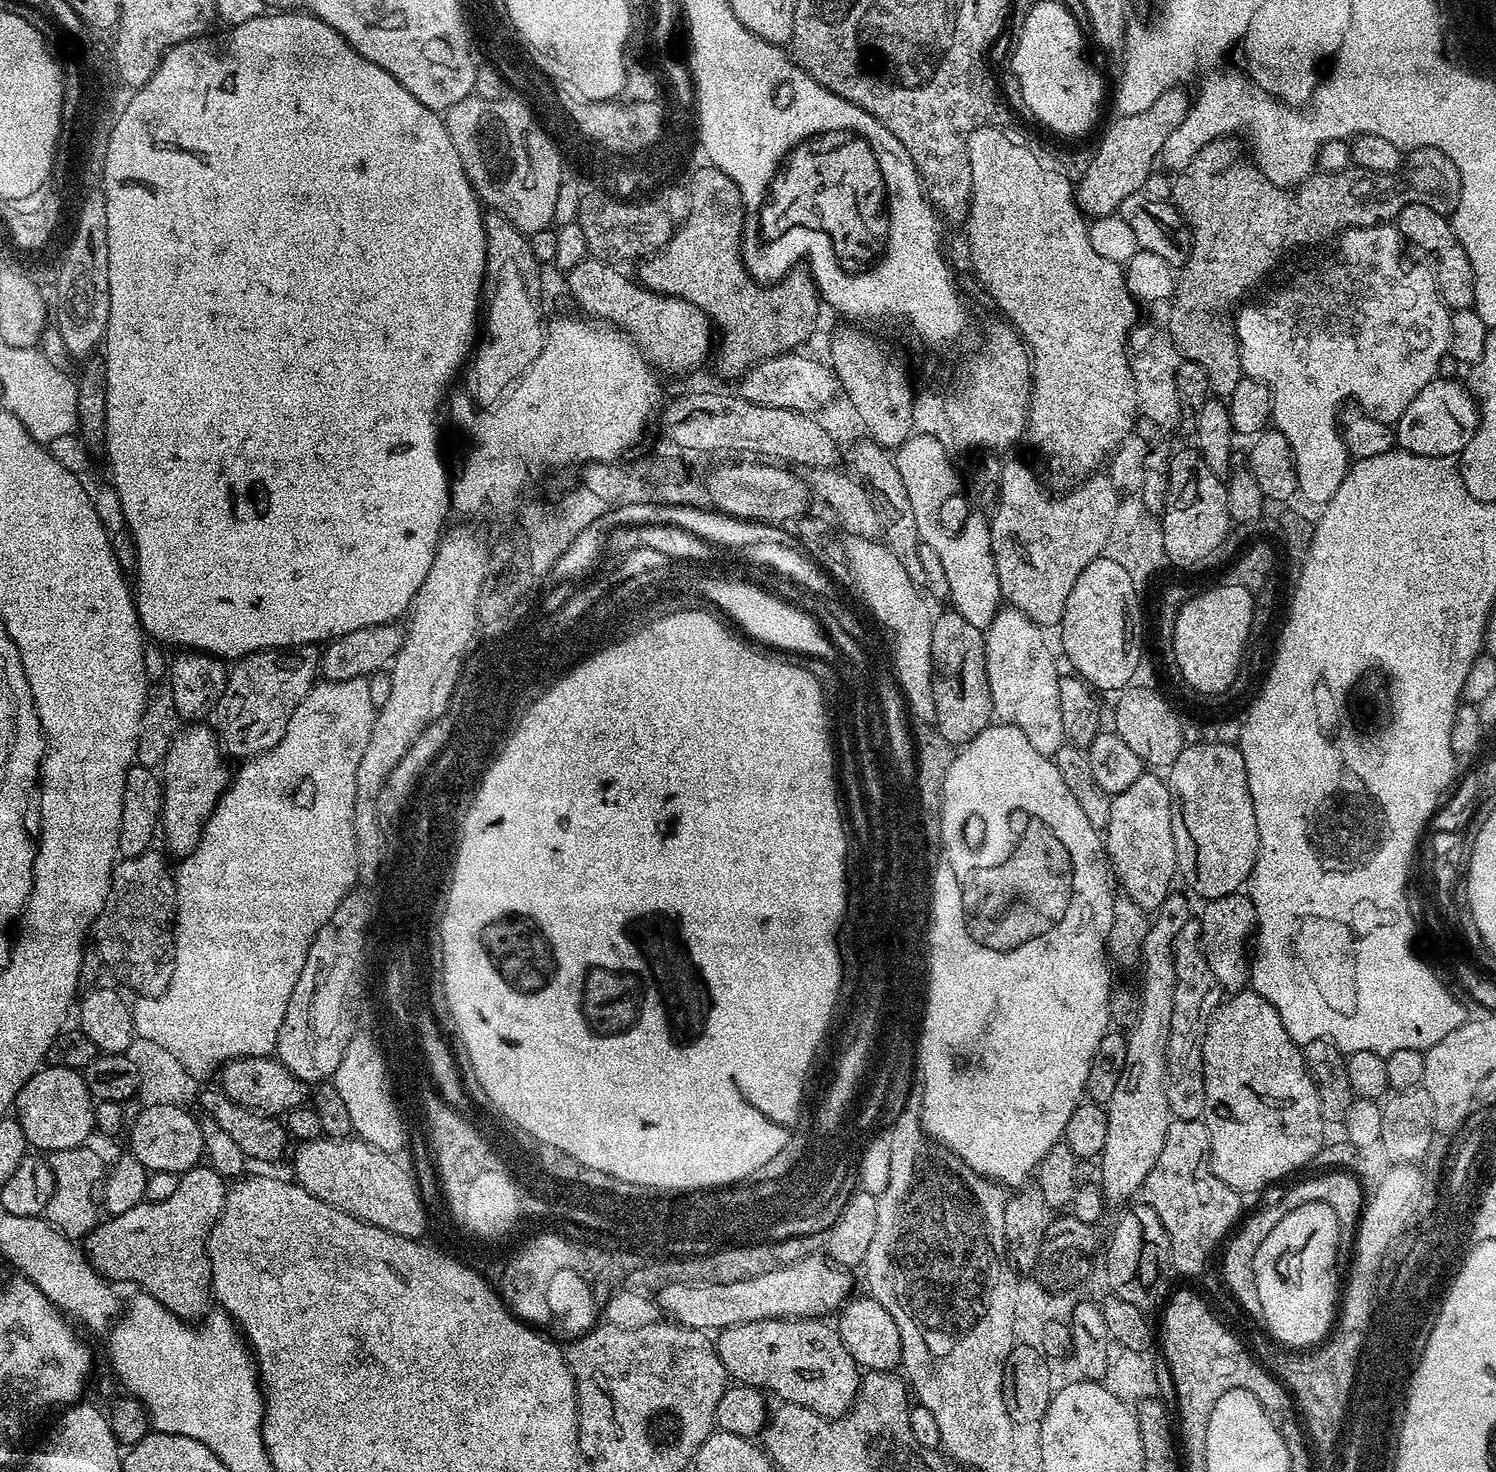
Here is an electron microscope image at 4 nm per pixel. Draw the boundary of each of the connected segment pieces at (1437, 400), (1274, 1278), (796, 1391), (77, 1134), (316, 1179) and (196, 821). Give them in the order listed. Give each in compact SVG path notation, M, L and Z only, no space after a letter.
M1437 378L1432 380L1406 406L1394 425L1394 440L1403 451L1419 456L1459 457L1460 451L1474 438L1478 423L1478 408L1472 393L1456 378Z
M1306 1202L1298 1206L1298 1210L1290 1210L1266 1234L1262 1246L1258 1246L1258 1254L1254 1254L1254 1282L1258 1286L1258 1302L1265 1306L1263 1313L1267 1322L1276 1322L1282 1328L1282 1322L1296 1322L1298 1342L1316 1340L1322 1332L1331 1333L1334 1321L1338 1316L1338 1284L1332 1271L1338 1268L1336 1255L1340 1245L1340 1227L1338 1214L1326 1206L1326 1202Z
M789 1318L786 1320L759 1320L738 1326L719 1329L714 1343L722 1366L726 1366L729 1377L741 1385L773 1392L777 1401L797 1404L814 1410L814 1414L835 1418L852 1411L856 1394L860 1391L862 1370L850 1358L850 1350L842 1342L839 1332L824 1318Z
M44 1066L29 1078L26 1086L22 1086L22 1090L16 1096L14 1118L22 1126L22 1134L26 1134L28 1143L33 1149L51 1154L58 1150L79 1148L89 1143L88 1135L93 1135L96 1126L96 1105L97 1101L92 1099L84 1081L83 1071L75 1068Z
M359 1138L305 1140L299 1145L296 1157L292 1160L292 1172L295 1183L301 1184L314 1198L350 1214L367 1224L378 1226L382 1230L405 1236L411 1240L423 1237L424 1212L426 1205L421 1199L421 1191L414 1176L396 1161L395 1155L378 1150Z
M194 722L183 727L172 740L170 750L162 765L162 788L168 794L166 804L166 824L170 842L178 852L188 850L194 844L194 836L216 808L230 783L229 773L225 773L222 748L217 733L205 723Z

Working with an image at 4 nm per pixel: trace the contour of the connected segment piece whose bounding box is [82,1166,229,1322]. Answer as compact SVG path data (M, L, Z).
M210 1166L192 1168L180 1176L178 1190L174 1190L173 1196L166 1198L166 1202L148 1200L122 1214L101 1219L96 1227L83 1237L84 1255L105 1280L129 1280L140 1287L137 1289L162 1302L162 1306L166 1306L166 1310L170 1310L175 1316L189 1322L195 1321L209 1311L208 1300L210 1304L214 1296L212 1263L208 1257L208 1235L220 1220L228 1189L225 1177L218 1175Z

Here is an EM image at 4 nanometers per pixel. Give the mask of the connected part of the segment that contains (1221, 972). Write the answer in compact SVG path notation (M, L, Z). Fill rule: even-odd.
M1247 894L1223 896L1207 901L1200 916L1200 946L1205 962L1213 974L1217 985L1225 988L1225 993L1235 994L1245 991L1250 984L1250 945L1256 932L1256 911L1252 898Z

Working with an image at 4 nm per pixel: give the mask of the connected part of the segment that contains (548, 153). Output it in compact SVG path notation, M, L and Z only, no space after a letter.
M462 98L462 102L454 102L454 106L450 106L443 117L446 130L450 134L450 142L454 142L458 158L462 158L466 178L480 197L481 205L499 212L525 234L553 227L559 190L557 180L560 179L560 164L557 164L556 152L548 140L544 139L544 135L541 135L536 124L528 120L528 113L524 112L524 108L516 108L516 104Z

